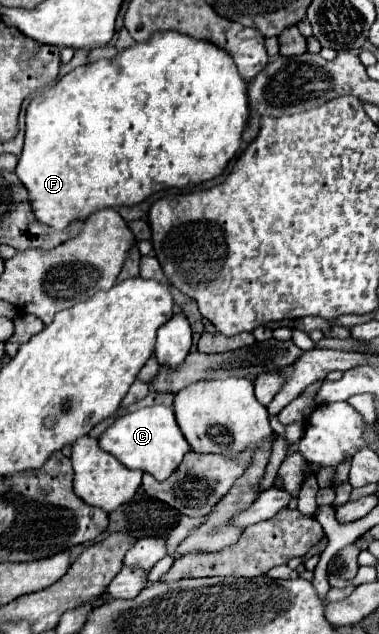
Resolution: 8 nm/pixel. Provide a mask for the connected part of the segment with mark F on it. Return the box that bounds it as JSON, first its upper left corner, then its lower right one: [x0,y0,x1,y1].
[16,30,248,230]

